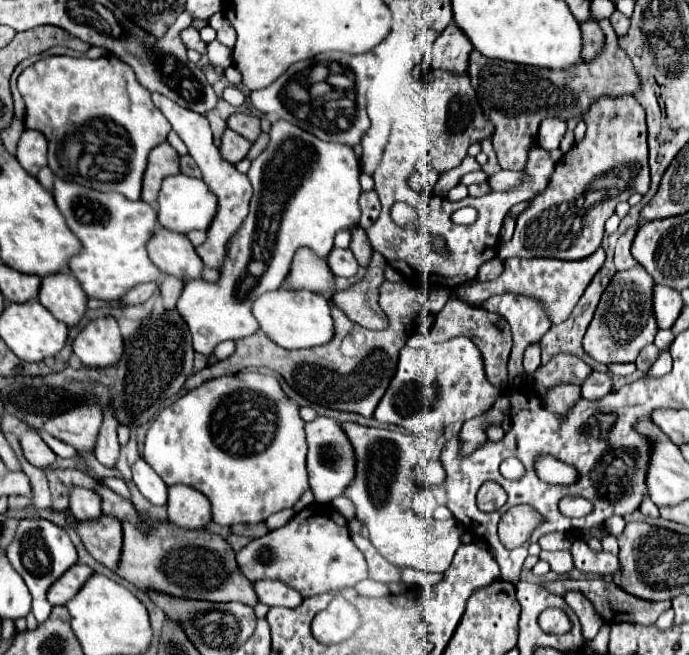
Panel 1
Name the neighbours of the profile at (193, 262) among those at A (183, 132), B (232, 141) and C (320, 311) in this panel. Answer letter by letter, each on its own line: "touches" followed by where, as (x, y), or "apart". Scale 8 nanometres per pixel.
A: touches (199, 257)
B: apart
C: apart

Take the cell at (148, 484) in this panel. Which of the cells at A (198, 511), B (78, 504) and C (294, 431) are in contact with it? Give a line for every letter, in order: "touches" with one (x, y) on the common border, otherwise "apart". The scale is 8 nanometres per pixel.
A: touches (167, 495)
B: apart
C: touches (154, 471)

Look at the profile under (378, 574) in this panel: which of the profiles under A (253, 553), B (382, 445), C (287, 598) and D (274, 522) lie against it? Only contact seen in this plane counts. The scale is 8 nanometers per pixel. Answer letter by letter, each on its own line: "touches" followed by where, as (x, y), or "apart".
A: touches (356, 544)
B: touches (379, 553)
C: apart
D: apart

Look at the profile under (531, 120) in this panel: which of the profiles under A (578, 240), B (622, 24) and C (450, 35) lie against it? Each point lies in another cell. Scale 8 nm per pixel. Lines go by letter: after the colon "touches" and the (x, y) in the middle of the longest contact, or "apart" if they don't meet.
A: touches (609, 96)
B: touches (612, 27)
C: touches (468, 60)

